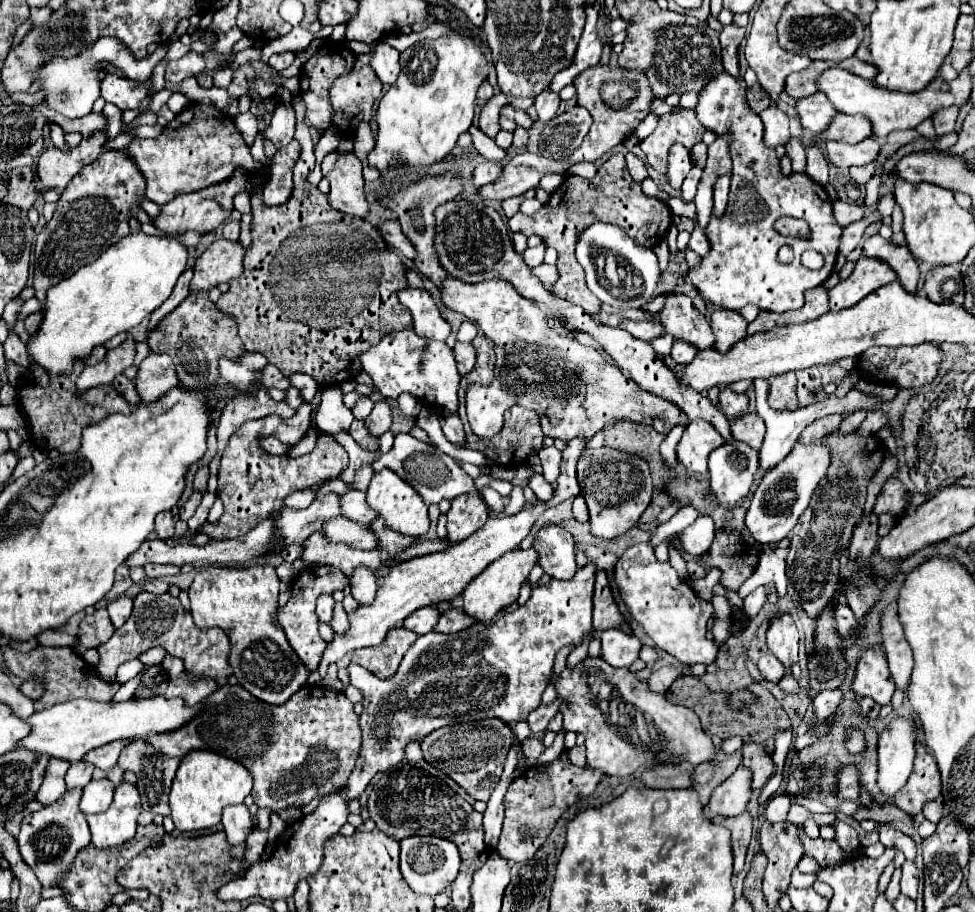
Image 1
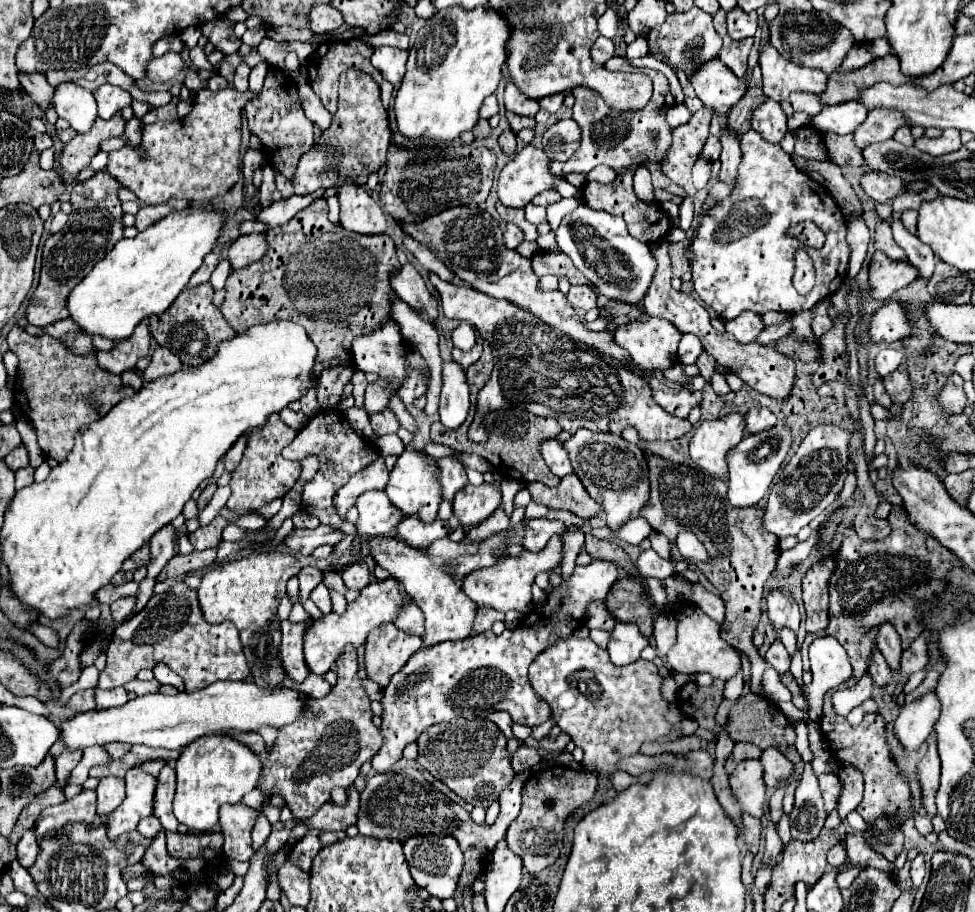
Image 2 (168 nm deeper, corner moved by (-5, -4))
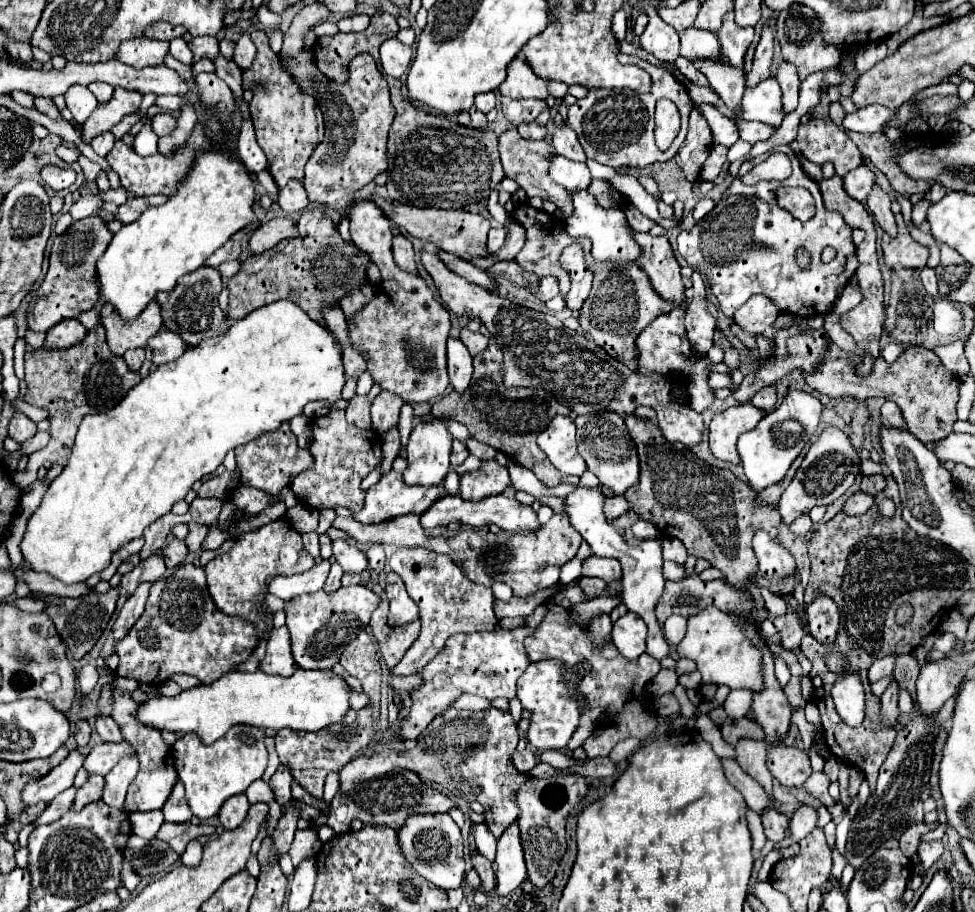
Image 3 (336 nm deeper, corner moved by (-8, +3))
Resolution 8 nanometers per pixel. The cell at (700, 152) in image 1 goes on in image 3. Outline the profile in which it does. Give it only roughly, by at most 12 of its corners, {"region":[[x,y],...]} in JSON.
{"region":[[699,105],[713,141],[731,147],[739,139],[729,117],[713,105]]}

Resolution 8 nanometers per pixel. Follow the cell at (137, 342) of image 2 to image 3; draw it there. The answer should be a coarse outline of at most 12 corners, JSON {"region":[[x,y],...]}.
{"region":[[157,301],[135,321],[121,321],[103,305],[101,323],[109,349],[127,349],[147,347],[161,327]]}

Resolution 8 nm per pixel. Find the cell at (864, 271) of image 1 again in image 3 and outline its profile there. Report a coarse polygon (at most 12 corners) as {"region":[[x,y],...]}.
{"region":[[901,215],[895,239],[883,235],[885,265],[921,269],[927,247],[913,241]]}

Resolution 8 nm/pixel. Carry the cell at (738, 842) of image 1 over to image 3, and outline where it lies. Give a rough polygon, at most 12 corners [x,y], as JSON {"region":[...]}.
{"region":[[765,809],[761,821],[767,839],[779,843],[789,819],[775,809]]}

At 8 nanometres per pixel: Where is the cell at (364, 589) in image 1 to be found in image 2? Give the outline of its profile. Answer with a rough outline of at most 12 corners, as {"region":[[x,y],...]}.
{"region":[[362,560],[340,570],[346,588],[358,590],[370,584],[370,570]]}

